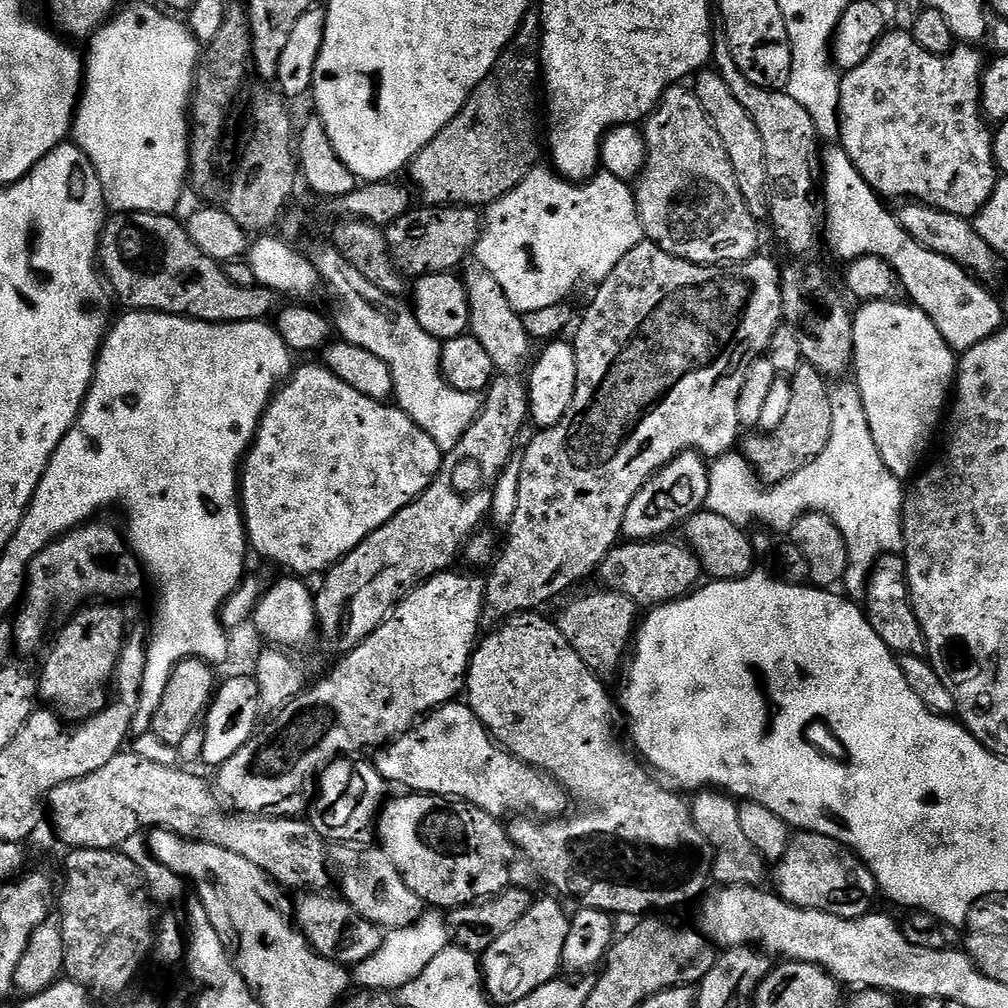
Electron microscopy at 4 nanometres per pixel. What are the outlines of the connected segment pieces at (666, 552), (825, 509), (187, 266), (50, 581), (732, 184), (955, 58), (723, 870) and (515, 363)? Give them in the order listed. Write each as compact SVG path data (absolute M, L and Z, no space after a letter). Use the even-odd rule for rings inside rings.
M672 538L617 543L600 563L598 577L604 583L601 585L621 592L644 610L684 599L701 583L700 576L705 575L705 570L700 564L700 557L687 543L679 543L675 544Z
M855 383L837 384L840 385L830 391L830 442L826 442L826 450L818 458L790 478L765 486L744 459L743 451L733 450L717 456L708 469L710 490L706 508L722 514L722 518L739 528L748 530L751 524L760 524L756 526L772 534L791 533L792 526L810 512L829 516L838 530L842 530L842 538L846 538L848 569L842 581L843 591L849 597L860 598L865 595L868 575L876 561L903 553L906 488L900 485L903 484L901 477L886 470L882 454L874 446L866 406L862 406L862 394Z
M121 212L105 223L100 236L98 264L111 295L117 301L120 299L125 309L165 312L171 316L187 316L190 320L204 320L208 324L237 324L267 321L268 315L281 307L281 297L274 290L257 283L254 286L236 285L228 276L225 265L204 254L190 238L187 227L181 221L179 224L176 218L163 212Z
M89 522L73 528L65 536L59 536L28 563L22 603L14 619L14 648L17 653L34 655L43 646L48 636L48 623L55 616L67 617L101 598L124 602L127 596L134 595L143 586L144 580L146 584L145 569L136 559L121 529L119 532L112 524L96 523Z
M688 86L669 88L642 128L646 167L635 181L634 191L644 235L662 250L692 264L727 266L751 260L761 251L760 232L756 229L758 222L750 214L742 190L738 190L734 166L730 166L730 154L726 154L726 146L722 146L718 130L710 122L706 110L702 110L702 102L698 102L695 91L684 87Z
M888 30L878 42L878 46L874 46L870 58L866 58L866 62L862 62L862 66L854 66L854 70L843 73L840 81L840 138L838 144L839 147L846 150L846 154L854 162L858 174L862 174L862 178L866 178L866 182L881 198L887 198L889 201L896 200L895 202L909 200L929 204L938 210L946 210L950 214L958 214L965 218L974 218L984 209L986 202L990 202L998 179L998 169L994 162L994 146L992 145L994 132L982 111L980 102L980 86L986 71L986 60L983 60L972 48L975 47L956 46L947 56L935 56L922 50L922 46L918 46L911 31Z
M700 790L693 796L696 797L690 800L692 820L712 847L711 879L717 885L730 888L763 885L766 861L761 852L754 850L754 842L750 842L750 838L746 838L746 833L742 831L740 804L728 793L719 790Z
M472 266L468 273L463 273L462 279L464 289L468 292L470 335L478 338L478 342L482 342L482 346L490 354L491 361L496 366L497 373L519 373L521 371L519 368L524 363L526 363L525 365L529 363L528 347L530 347L530 341L526 334L523 315L516 312L514 306L510 306L510 298L506 298L502 286L498 286L494 274L490 274L485 268Z

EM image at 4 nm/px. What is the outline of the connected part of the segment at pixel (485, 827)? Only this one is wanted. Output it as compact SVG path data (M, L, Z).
M393 795L381 807L374 832L380 835L379 847L397 868L398 874L405 879L406 885L425 905L436 910L461 908L498 896L513 887L512 867L518 861L518 853L514 842L508 837L507 827L497 817L486 814L473 804L465 804L463 800L453 800L446 796L400 795L404 796Z

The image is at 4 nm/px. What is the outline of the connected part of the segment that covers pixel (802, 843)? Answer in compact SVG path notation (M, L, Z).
M797 831L788 841L786 854L775 865L775 891L781 900L794 905L795 908L809 908L819 912L829 912L847 920L857 920L859 916L867 916L873 911L872 903L878 897L876 875L871 872L856 853L851 852L834 838L823 836L817 832Z

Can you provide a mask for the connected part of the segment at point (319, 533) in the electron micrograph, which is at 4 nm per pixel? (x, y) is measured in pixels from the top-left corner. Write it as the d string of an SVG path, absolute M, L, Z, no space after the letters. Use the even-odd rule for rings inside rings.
M319 363L308 364L305 368L297 367L292 375L276 389L268 409L260 420L260 429L256 438L248 449L247 456L242 461L242 479L238 484L240 506L244 513L244 530L248 533L248 542L253 553L265 556L284 568L289 568L289 573L300 578L309 578L315 572L327 573L347 552L352 552L366 537L382 527L394 514L398 514L408 504L413 504L420 495L430 487L433 480L440 475L440 468L444 465L445 453L440 451L438 442L426 434L410 417L400 408L388 402L371 400L366 394L358 394L354 386L342 382L328 368Z

